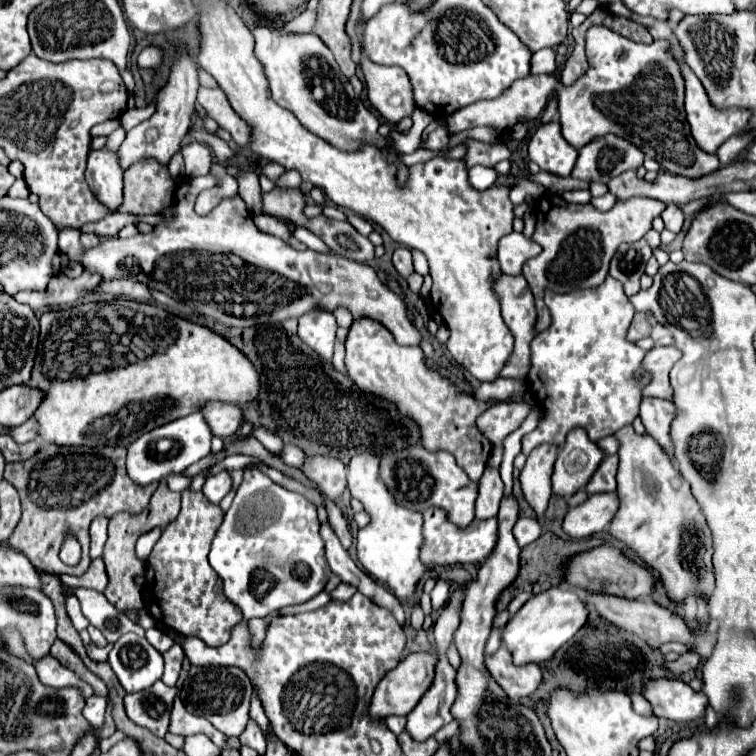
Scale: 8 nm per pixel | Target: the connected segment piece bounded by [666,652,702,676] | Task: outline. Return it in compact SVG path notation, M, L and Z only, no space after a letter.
M686 652L686 654L682 654L676 662L668 662L666 668L668 668L670 672L674 672L676 676L680 676L680 674L684 674L684 672L696 670L696 668L700 666L700 662L702 662L702 658L700 658L696 652Z

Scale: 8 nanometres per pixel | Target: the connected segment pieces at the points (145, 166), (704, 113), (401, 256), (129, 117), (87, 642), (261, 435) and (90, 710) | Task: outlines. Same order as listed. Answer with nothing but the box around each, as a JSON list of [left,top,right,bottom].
[[116,158,176,214],[670,42,752,154],[392,248,414,278],[121,102,156,132],[82,630,112,660],[254,428,284,456],[84,696,106,726]]

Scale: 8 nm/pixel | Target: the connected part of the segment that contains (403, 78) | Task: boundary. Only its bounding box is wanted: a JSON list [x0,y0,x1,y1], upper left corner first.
[362,58,416,124]

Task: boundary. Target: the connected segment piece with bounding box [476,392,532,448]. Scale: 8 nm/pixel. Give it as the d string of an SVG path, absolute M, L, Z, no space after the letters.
M526 392L524 398L522 398L522 402L500 402L500 404L490 406L490 408L478 418L478 422L476 422L478 430L480 430L494 446L502 448L506 436L512 434L512 430L516 430L516 428L524 422L528 410L532 408L532 406L530 406L530 400L532 400L532 394Z

